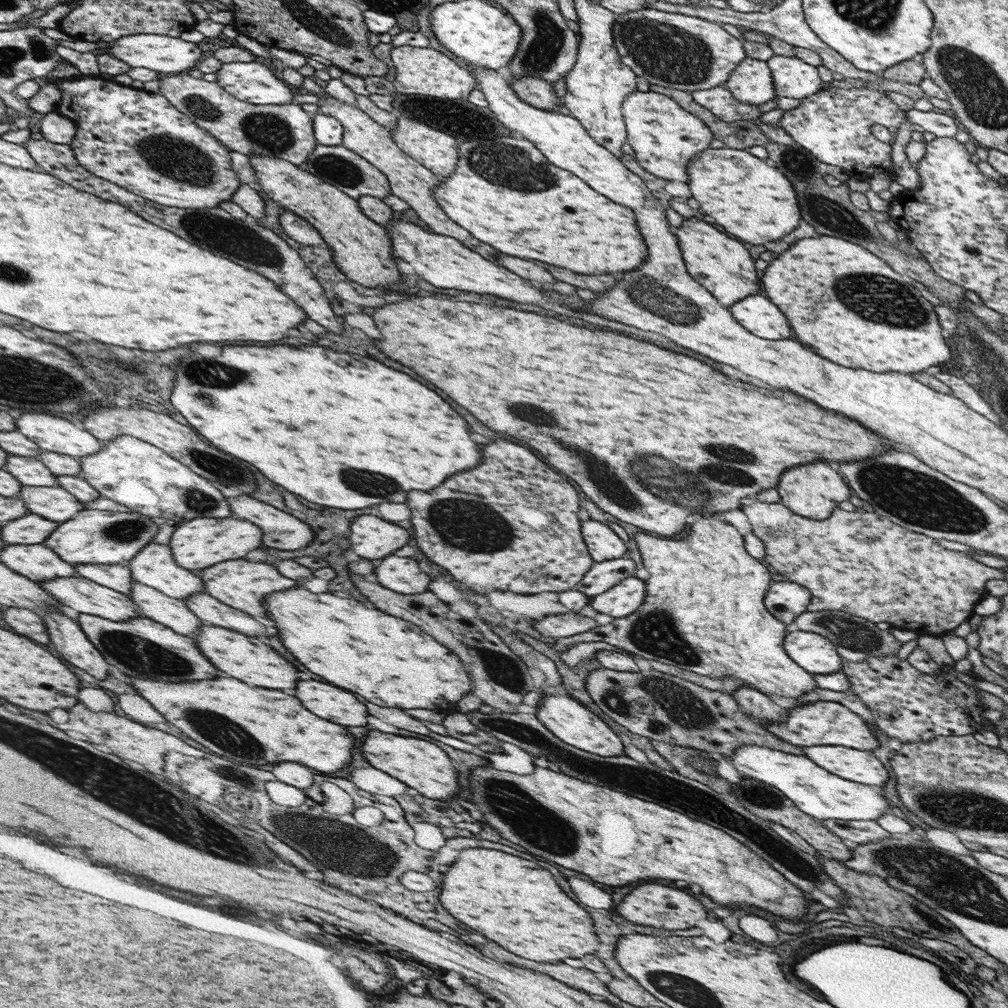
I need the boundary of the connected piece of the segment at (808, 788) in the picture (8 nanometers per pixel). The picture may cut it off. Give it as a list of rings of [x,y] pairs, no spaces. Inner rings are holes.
[[[742,745],[727,758],[741,778],[753,778],[773,786],[789,798],[801,812],[811,818],[828,822],[837,820],[878,820],[888,814],[890,804],[882,795],[882,787],[872,787],[844,780],[824,770],[806,755],[795,755],[765,746]]]

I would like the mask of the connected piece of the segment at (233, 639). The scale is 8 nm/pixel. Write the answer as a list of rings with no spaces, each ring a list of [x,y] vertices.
[[[200,625],[195,634],[195,645],[202,650],[208,658],[212,658],[212,664],[226,672],[232,678],[240,678],[242,682],[248,682],[250,686],[260,686],[260,688],[272,688],[272,690],[284,690],[284,688],[294,688],[298,682],[298,672],[296,668],[286,662],[280,654],[276,654],[270,646],[262,644],[256,638],[248,638],[240,632],[212,625]]]

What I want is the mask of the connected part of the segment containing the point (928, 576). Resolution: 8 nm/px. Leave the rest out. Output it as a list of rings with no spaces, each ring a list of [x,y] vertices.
[[[757,500],[750,505],[742,505],[740,508],[748,517],[754,536],[758,536],[758,538],[760,538],[760,540],[765,544],[766,556],[763,560],[768,562],[770,566],[774,566],[780,574],[786,576],[788,581],[795,582],[809,590],[812,598],[810,605],[807,607],[807,611],[810,612],[842,610],[842,612],[847,612],[853,616],[867,618],[870,622],[875,622],[876,624],[878,622],[888,622],[892,628],[905,628],[906,630],[913,630],[924,635],[930,634],[942,636],[942,634],[954,631],[959,624],[968,621],[974,614],[974,606],[976,606],[976,604],[978,604],[977,602],[980,602],[987,595],[985,584],[989,579],[1004,579],[1004,574],[1006,573],[978,562],[973,557],[972,553],[946,549],[932,537],[909,531],[884,516],[861,509],[848,512],[836,507],[833,512],[830,513],[828,518],[825,518],[824,520],[816,520],[792,512],[792,510],[782,503],[781,500],[778,503],[767,503]]]

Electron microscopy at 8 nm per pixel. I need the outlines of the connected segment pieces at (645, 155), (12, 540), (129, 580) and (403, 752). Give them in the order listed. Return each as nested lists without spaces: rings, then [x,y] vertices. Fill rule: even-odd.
[[[642,88],[623,100],[622,114],[627,143],[632,146],[638,164],[658,178],[688,182],[688,163],[693,156],[709,147],[713,139],[711,128],[669,96]]]
[[[28,513],[16,520],[2,524],[1,537],[4,542],[8,542],[8,545],[43,544],[56,528],[58,528],[57,522]]]
[[[127,564],[74,565],[75,571],[80,576],[88,577],[102,586],[117,590],[126,595],[131,591],[131,584],[134,582],[134,578],[132,578],[131,569]]]
[[[370,730],[362,744],[362,756],[366,762],[382,772],[392,775],[406,786],[416,789],[426,798],[446,800],[458,798],[456,793],[460,790],[458,785],[458,772],[454,768],[452,759],[433,740],[427,738],[402,738],[394,734],[382,734],[378,730]]]

